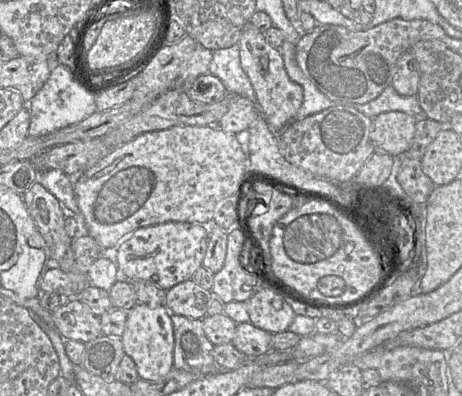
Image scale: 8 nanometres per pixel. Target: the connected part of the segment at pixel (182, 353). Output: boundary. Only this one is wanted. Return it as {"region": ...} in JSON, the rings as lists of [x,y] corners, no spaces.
{"region":[[[172,314],[174,368],[209,375],[221,370],[213,356],[214,345],[203,329],[203,320]]]}

